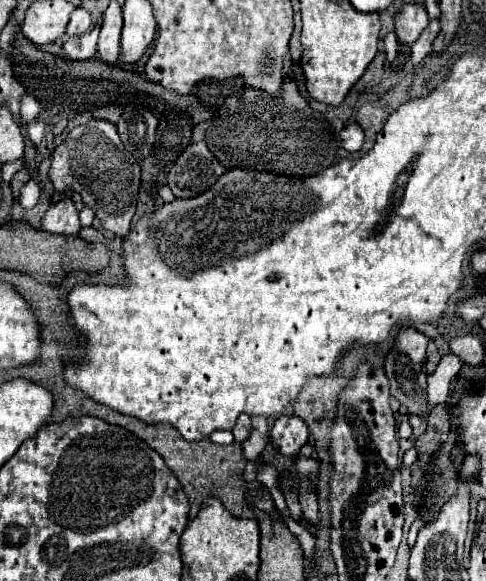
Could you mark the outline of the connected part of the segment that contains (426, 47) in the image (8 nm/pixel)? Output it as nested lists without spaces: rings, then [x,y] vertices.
[[[430,20],[426,30],[420,34],[418,42],[414,42],[412,48],[410,48],[410,58],[412,58],[414,64],[418,64],[426,54],[432,52],[432,42],[438,36],[438,32],[440,32],[440,22],[438,20]]]

